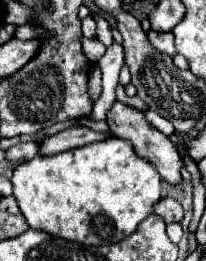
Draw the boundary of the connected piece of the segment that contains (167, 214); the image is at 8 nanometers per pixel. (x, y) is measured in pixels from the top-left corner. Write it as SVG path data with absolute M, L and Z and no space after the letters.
M161 198L155 204L155 214L161 216L165 220L165 224L169 224L169 222L181 222L183 216L185 216L183 206L175 198Z

